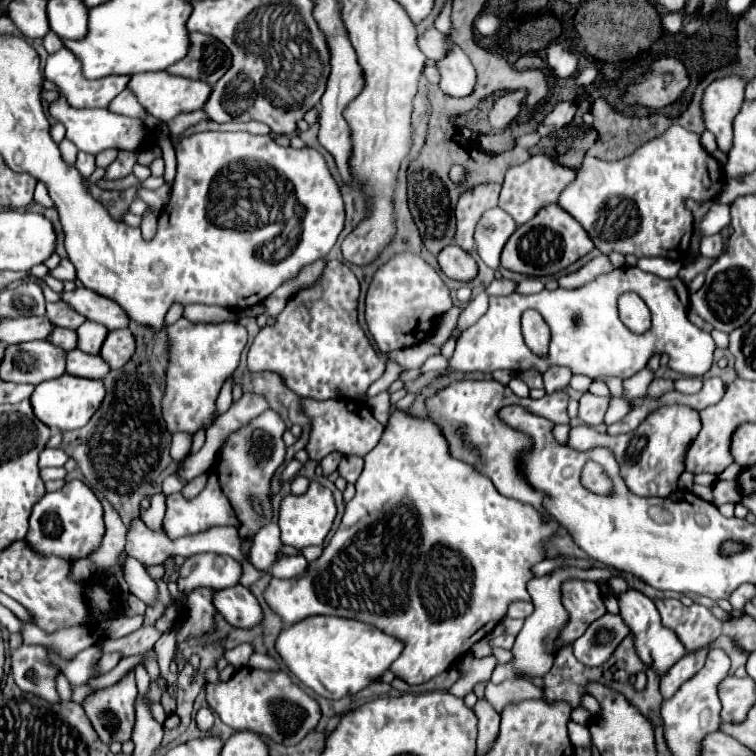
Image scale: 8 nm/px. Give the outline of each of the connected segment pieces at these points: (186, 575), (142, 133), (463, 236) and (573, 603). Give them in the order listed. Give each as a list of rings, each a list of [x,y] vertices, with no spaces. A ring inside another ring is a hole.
[[[219,554],[189,556],[179,566],[177,606],[179,610],[183,610],[187,604],[187,594],[195,588],[223,590],[239,584],[239,578],[241,578],[241,564],[231,556],[219,556]]]
[[[63,96],[55,104],[49,106],[49,114],[65,126],[65,138],[71,140],[81,152],[87,152],[87,154],[99,154],[107,148],[129,150],[129,152],[141,150],[149,142],[149,136],[151,136],[151,130],[141,120],[131,120],[127,116],[113,114],[107,108],[99,108],[99,110],[71,108]]]
[[[475,184],[473,188],[467,188],[457,202],[455,214],[457,214],[457,232],[455,232],[455,244],[463,248],[465,252],[473,252],[473,228],[481,214],[493,206],[497,206],[501,186],[499,184]]]
[[[585,580],[563,582],[563,608],[567,608],[569,624],[559,634],[561,640],[555,642],[555,652],[565,646],[571,646],[595,618],[607,612],[599,584]]]

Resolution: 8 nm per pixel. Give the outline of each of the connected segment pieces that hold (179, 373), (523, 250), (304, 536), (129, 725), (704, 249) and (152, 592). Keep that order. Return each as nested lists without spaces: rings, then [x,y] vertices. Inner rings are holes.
[[[181,318],[173,326],[167,326],[167,340],[171,352],[171,360],[167,366],[167,384],[163,392],[163,420],[167,424],[167,432],[195,434],[201,428],[207,430],[211,424],[215,424],[215,414],[217,414],[215,400],[219,396],[219,390],[223,382],[239,366],[241,352],[247,344],[247,330],[241,324],[193,324]]]
[[[551,204],[547,208],[541,208],[537,216],[533,216],[527,224],[521,224],[511,234],[501,252],[501,266],[527,276],[551,276],[585,256],[589,250],[593,250],[593,242],[583,226],[563,208]]]
[[[311,482],[309,490],[305,494],[301,494],[301,496],[289,494],[287,498],[283,498],[281,510],[279,510],[281,540],[283,540],[283,544],[293,546],[297,550],[307,548],[307,546],[323,546],[323,540],[329,534],[335,516],[337,516],[337,508],[335,508],[331,490],[323,488],[319,482]]]
[[[129,672],[115,686],[97,690],[85,700],[83,708],[105,744],[115,740],[127,742],[131,738],[135,726],[135,700],[137,686],[133,672]]]
[[[713,234],[713,236],[705,236],[703,242],[701,242],[701,254],[707,256],[707,258],[715,258],[723,252],[723,242],[721,242],[721,236],[719,234]]]
[[[133,558],[127,560],[125,564],[125,580],[129,582],[129,588],[135,590],[135,596],[139,600],[143,600],[147,606],[155,606],[157,602],[157,582],[149,576],[149,572],[145,570],[145,566]]]

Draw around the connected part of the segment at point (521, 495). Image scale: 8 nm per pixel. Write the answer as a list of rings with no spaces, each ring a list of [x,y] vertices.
[[[457,380],[453,384],[449,384],[447,388],[439,390],[435,396],[431,396],[427,400],[427,410],[429,410],[427,416],[431,420],[435,420],[435,424],[441,426],[443,436],[449,440],[451,456],[455,456],[463,462],[469,462],[481,474],[491,478],[491,482],[495,484],[495,488],[503,496],[527,502],[527,504],[531,504],[537,510],[547,514],[547,510],[541,504],[543,494],[533,490],[523,480],[523,476],[519,474],[519,468],[517,468],[517,458],[515,456],[521,450],[527,450],[531,442],[521,432],[517,432],[517,430],[509,428],[507,424],[503,424],[497,418],[497,410],[509,406],[509,404],[517,404],[517,406],[523,406],[533,414],[539,414],[539,416],[551,420],[551,422],[569,424],[567,402],[569,402],[569,396],[565,392],[553,392],[553,394],[545,394],[539,400],[533,400],[533,398],[515,396],[507,386],[503,386],[495,380]]]

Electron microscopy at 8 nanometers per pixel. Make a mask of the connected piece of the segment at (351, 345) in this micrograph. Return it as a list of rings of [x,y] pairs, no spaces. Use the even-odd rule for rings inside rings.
[[[327,260],[315,284],[291,296],[275,324],[259,330],[247,354],[249,370],[277,372],[295,394],[315,400],[337,398],[339,394],[351,400],[365,398],[369,384],[385,372],[389,356],[375,354],[363,334],[357,322],[357,300],[359,282],[355,274],[347,264]]]

